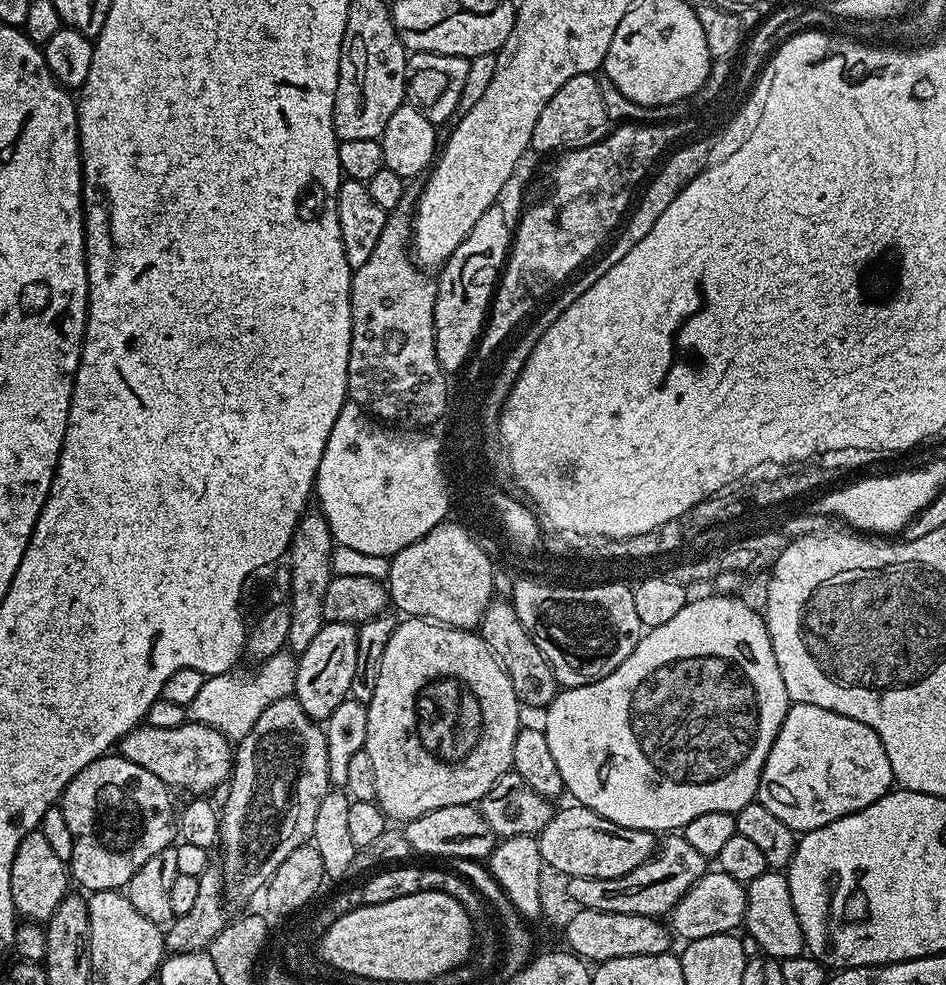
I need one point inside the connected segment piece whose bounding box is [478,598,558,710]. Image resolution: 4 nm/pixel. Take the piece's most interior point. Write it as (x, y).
(535, 685)

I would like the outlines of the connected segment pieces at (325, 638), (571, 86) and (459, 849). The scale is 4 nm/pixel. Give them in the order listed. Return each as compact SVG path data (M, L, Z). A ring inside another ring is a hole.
M326 622L314 642L306 646L304 652L299 653L296 662L296 691L294 699L300 703L302 710L317 722L323 722L342 706L342 702L349 699L354 670L358 670L358 634L357 625L334 624Z
M578 74L546 102L542 114L538 114L538 122L534 126L534 134L530 145L531 151L537 154L556 152L563 154L574 148L586 148L604 139L610 131L606 105L603 101L605 89L600 89L597 77L592 74Z
M476 804L442 806L442 810L430 810L422 818L414 818L403 825L406 842L410 842L413 853L424 856L441 856L444 860L480 860L492 855L498 838L490 830L486 818L482 818Z

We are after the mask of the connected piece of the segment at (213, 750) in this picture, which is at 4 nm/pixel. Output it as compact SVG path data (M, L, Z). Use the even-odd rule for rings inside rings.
M191 722L176 726L174 730L158 730L158 726L135 728L120 741L118 752L134 762L134 766L150 770L150 774L167 784L169 789L192 792L188 794L212 794L208 792L231 777L234 763L233 741L210 726Z

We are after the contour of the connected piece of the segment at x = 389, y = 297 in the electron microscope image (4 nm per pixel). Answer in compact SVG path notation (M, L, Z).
M406 198L393 212L388 213L386 226L382 226L382 235L378 238L378 246L374 246L374 254L370 259L355 269L352 274L352 289L350 290L350 314L352 315L352 341L350 342L350 362L348 363L348 395L351 403L359 405L365 412L384 422L391 422L396 426L407 426L412 430L428 430L431 424L436 424L444 416L448 408L448 380L449 377L438 366L436 357L436 335L434 334L434 302L436 301L436 280L425 269L416 263L410 251L412 238L412 221L414 219L414 204Z

